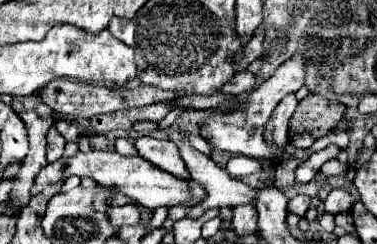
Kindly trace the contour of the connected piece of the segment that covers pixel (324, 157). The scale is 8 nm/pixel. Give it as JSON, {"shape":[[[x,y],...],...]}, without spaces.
{"shape":[[[329,144],[325,150],[319,150],[319,152],[313,152],[303,164],[297,166],[295,170],[295,178],[297,182],[309,182],[317,176],[317,170],[327,162],[327,160],[333,160],[337,158],[337,154],[341,152],[341,148],[337,144]]]}

